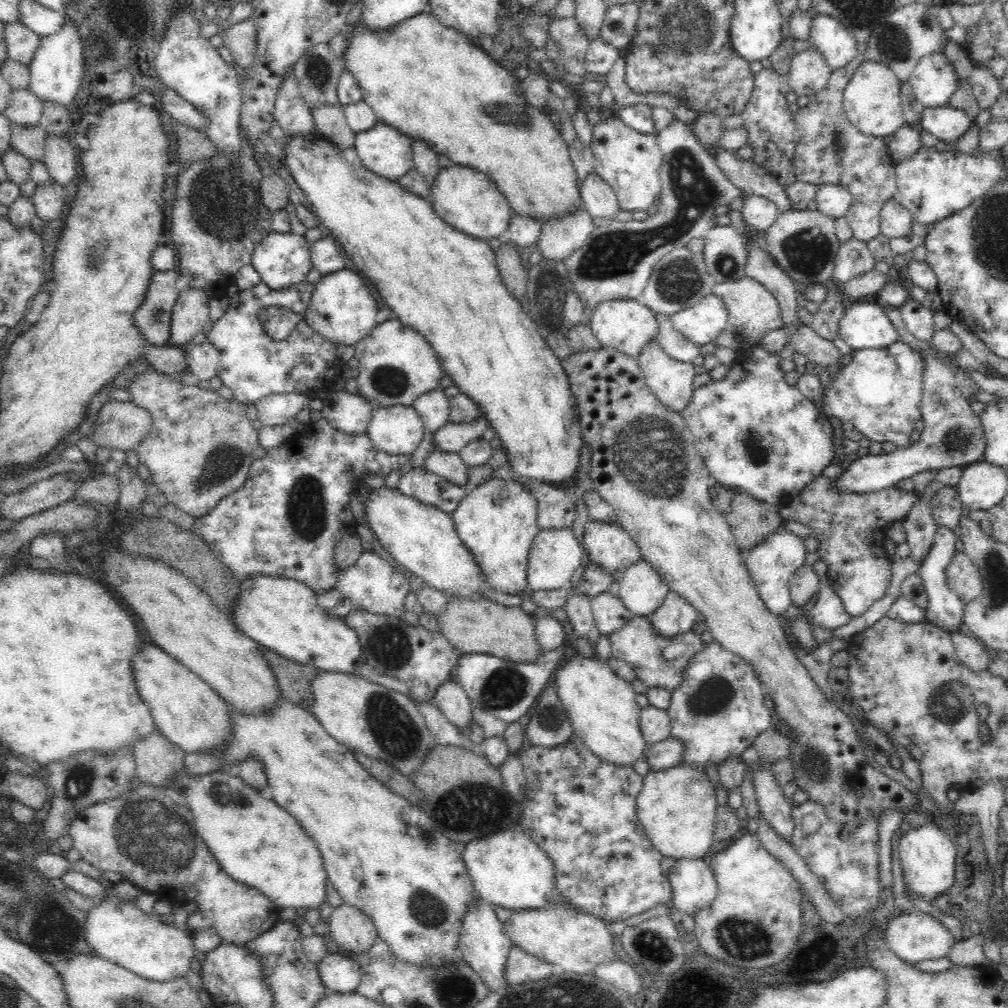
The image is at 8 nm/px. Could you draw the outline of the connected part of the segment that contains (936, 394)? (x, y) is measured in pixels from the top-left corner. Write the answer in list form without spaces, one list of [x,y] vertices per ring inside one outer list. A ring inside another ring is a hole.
[[[916,348],[916,351],[924,363],[921,418],[925,424],[921,439],[908,449],[896,449],[892,453],[882,453],[878,456],[866,455],[850,461],[840,476],[831,480],[831,488],[835,488],[837,494],[878,492],[924,470],[940,470],[951,466],[963,468],[983,460],[986,448],[985,432],[979,416],[972,413],[967,398],[958,389],[954,370],[945,363],[943,356],[933,349]]]

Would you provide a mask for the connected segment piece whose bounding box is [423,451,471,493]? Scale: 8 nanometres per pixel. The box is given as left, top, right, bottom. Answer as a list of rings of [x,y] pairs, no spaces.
[[[433,451],[426,460],[424,460],[424,469],[441,476],[450,484],[461,486],[462,488],[468,487],[466,492],[471,491],[468,482],[468,466],[464,464],[461,456],[457,453],[446,453]]]

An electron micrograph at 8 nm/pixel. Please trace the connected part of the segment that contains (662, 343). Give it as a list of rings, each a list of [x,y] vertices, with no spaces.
[[[654,313],[656,317],[656,342],[664,353],[680,363],[692,363],[699,355],[698,346],[690,343],[686,336],[682,335],[666,315]]]

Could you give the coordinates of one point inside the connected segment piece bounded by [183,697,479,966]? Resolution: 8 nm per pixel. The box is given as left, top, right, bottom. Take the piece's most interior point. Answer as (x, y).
(385, 857)

